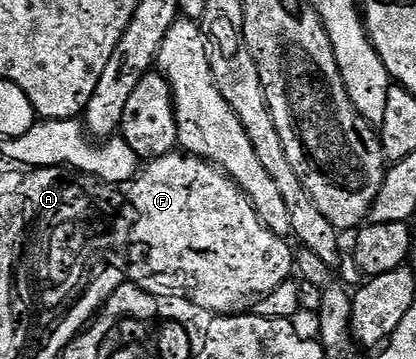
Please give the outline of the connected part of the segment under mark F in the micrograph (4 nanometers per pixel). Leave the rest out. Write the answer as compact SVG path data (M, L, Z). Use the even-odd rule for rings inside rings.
M171 153L161 155L159 159L149 160L139 170L136 178L129 184L130 203L134 206L134 211L138 216L134 219L134 264L131 262L128 267L129 282L135 283L140 289L144 289L153 295L160 297L180 297L189 299L191 308L202 311L210 311L214 315L233 315L247 310L246 307L255 297L265 297L273 293L281 283L287 282L296 271L296 251L286 244L287 240L283 236L272 233L264 224L262 218L256 213L249 197L231 182L230 176L221 167L215 167L213 163L198 159L195 155L185 153Z

